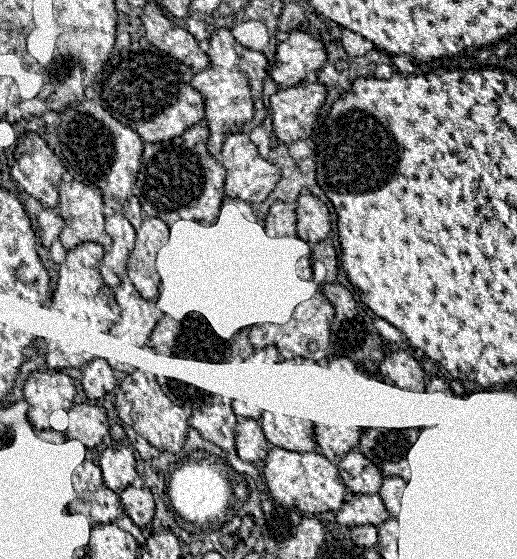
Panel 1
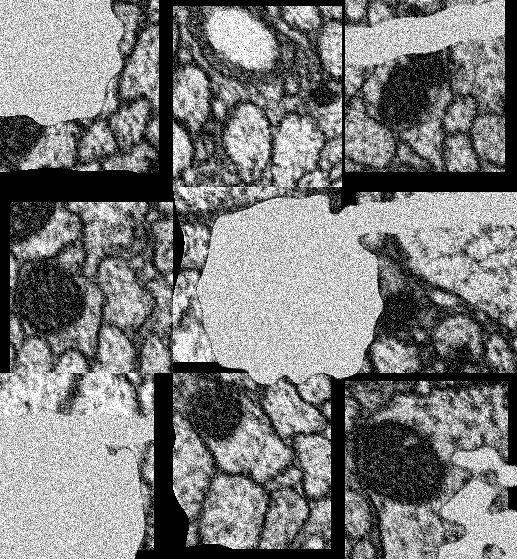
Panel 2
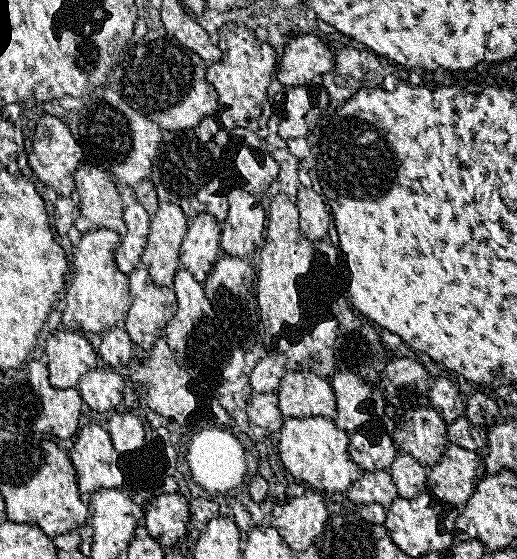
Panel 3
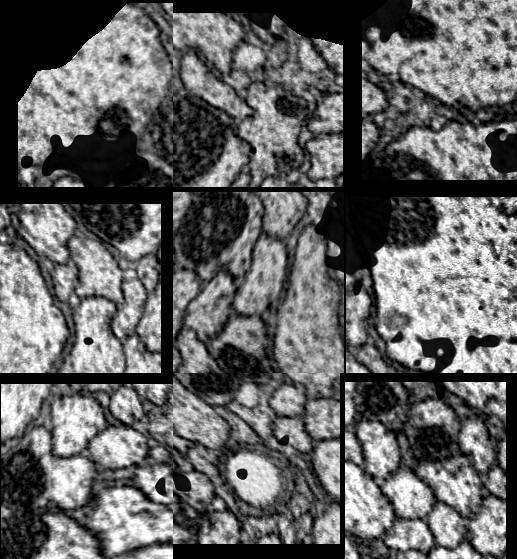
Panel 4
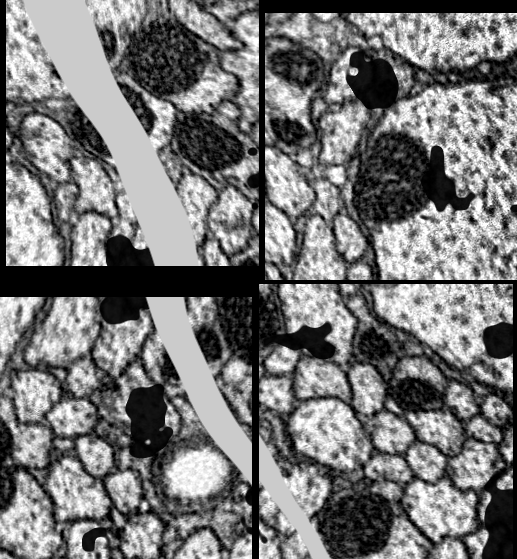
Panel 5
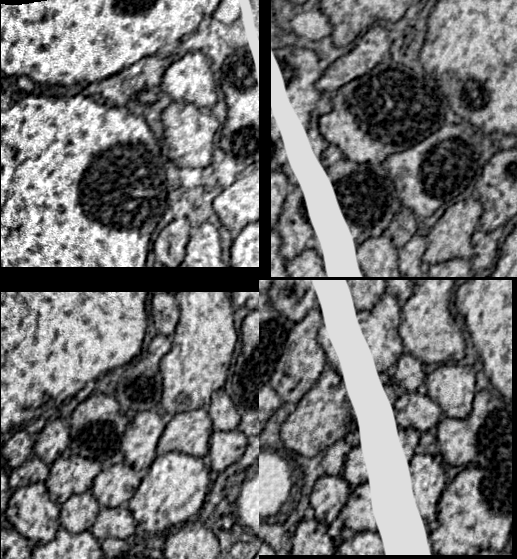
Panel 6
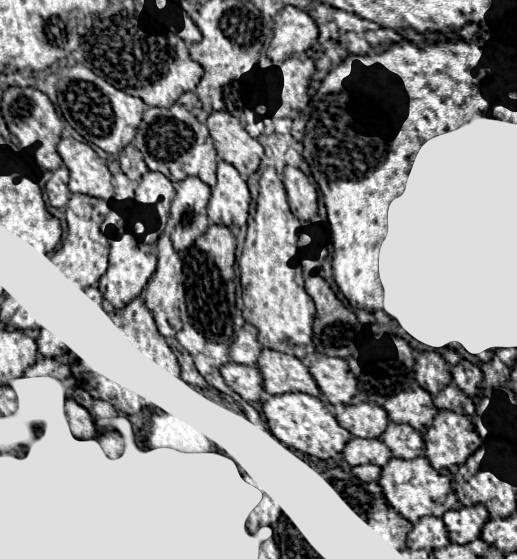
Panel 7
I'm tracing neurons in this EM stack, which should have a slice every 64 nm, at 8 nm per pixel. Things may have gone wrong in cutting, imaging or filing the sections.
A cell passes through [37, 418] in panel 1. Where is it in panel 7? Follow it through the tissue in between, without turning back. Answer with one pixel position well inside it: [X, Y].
[9, 352]

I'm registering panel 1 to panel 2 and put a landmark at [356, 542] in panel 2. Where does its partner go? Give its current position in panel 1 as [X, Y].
[317, 245]

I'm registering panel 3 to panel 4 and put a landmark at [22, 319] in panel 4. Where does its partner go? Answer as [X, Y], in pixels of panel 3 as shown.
[23, 253]

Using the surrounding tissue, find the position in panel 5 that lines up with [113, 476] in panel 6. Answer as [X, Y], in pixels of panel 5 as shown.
[395, 425]

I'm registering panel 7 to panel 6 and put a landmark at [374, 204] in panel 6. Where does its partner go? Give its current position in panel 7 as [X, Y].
[154, 143]

